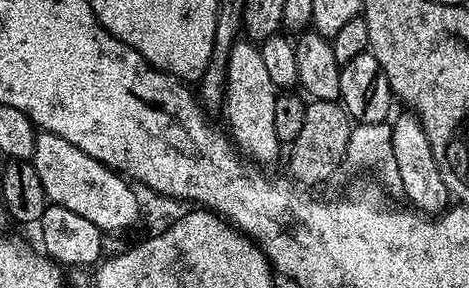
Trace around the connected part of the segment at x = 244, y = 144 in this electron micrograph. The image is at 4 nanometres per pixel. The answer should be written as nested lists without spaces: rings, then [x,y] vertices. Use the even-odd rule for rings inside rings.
[[[249,40],[235,42],[226,61],[226,122],[230,125],[228,134],[233,145],[254,162],[274,162],[278,158],[280,143],[276,136],[275,111],[279,95],[268,76],[259,47]]]

